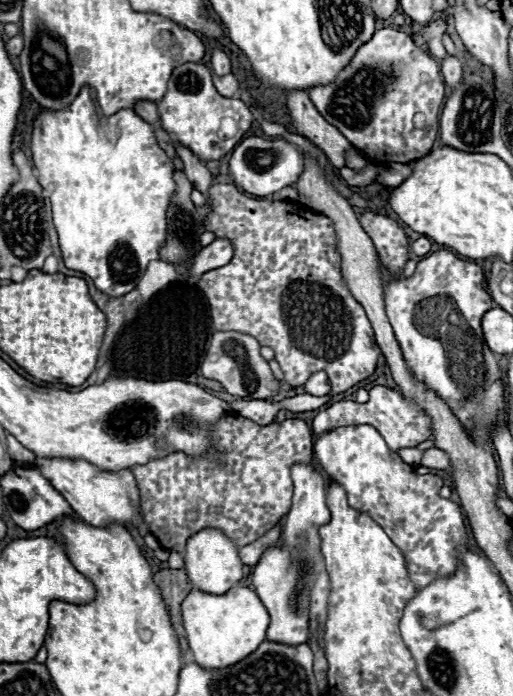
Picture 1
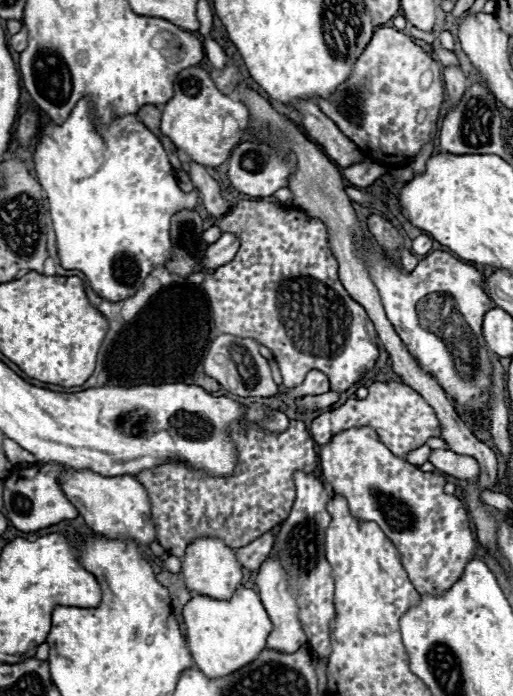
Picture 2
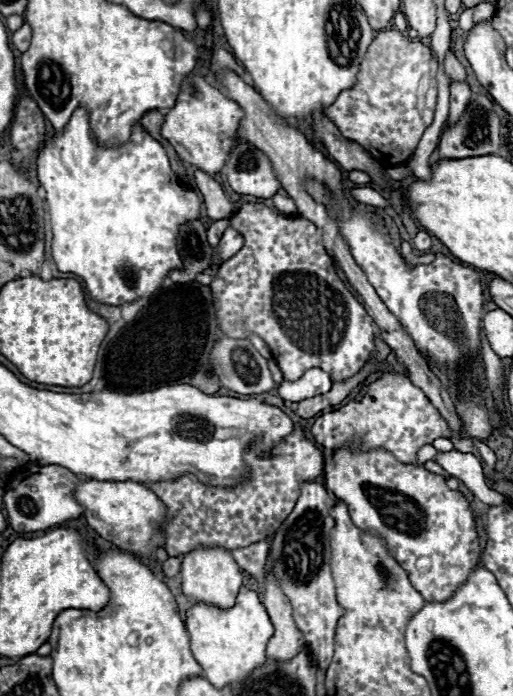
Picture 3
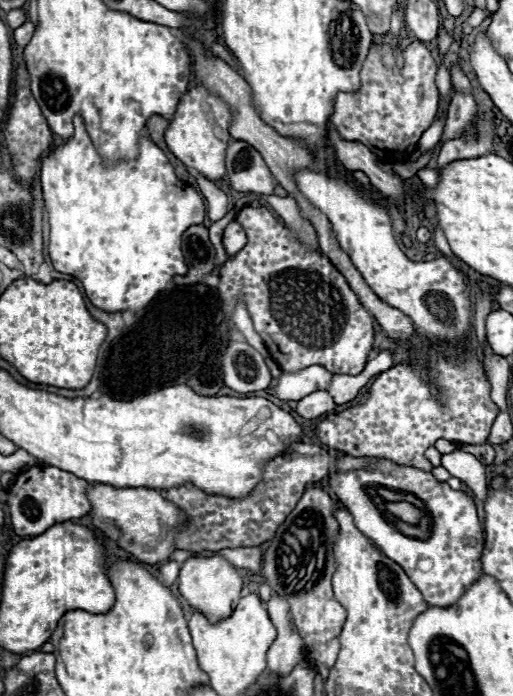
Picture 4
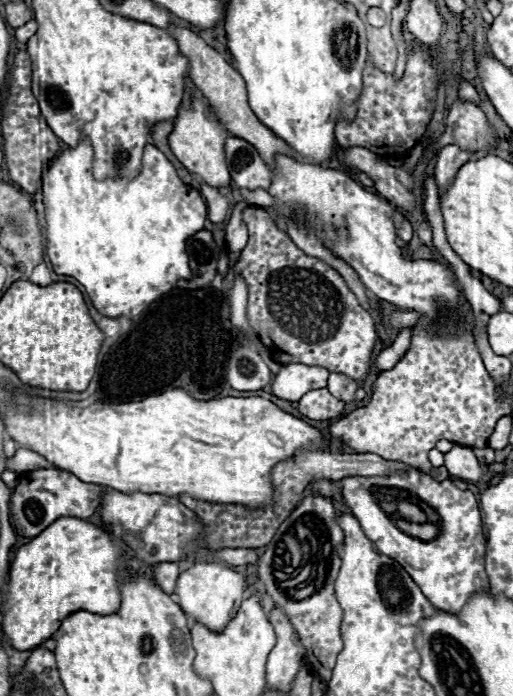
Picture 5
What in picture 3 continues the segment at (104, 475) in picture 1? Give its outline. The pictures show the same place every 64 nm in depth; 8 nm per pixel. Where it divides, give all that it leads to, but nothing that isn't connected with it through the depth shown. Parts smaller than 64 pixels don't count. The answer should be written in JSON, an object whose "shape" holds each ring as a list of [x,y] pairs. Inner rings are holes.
{"shape":[[[82,478],[74,488],[74,498],[84,508],[88,526],[96,530],[104,540],[114,542],[122,550],[136,552],[142,558],[152,558],[154,550],[164,544],[162,524],[166,520],[166,508],[144,484],[132,480],[112,482]]]}

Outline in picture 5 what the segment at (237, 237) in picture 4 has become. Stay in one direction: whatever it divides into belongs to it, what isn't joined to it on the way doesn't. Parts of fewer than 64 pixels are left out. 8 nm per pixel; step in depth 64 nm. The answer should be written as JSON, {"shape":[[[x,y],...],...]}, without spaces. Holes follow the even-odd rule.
{"shape":[[[238,202],[232,210],[232,216],[226,226],[226,244],[228,244],[228,252],[232,252],[232,254],[240,252],[248,242],[248,230],[246,230],[246,224],[242,222],[242,212],[246,208],[248,208],[246,202]]]}

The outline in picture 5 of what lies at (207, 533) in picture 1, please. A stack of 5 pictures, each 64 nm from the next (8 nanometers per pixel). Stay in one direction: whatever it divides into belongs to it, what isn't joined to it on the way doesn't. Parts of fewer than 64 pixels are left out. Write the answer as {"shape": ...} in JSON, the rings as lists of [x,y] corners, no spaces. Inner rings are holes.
{"shape":[[[212,560],[212,562],[192,562],[180,576],[176,584],[176,596],[178,604],[184,612],[188,612],[194,620],[202,622],[204,626],[212,630],[224,628],[232,616],[236,616],[236,608],[242,602],[244,592],[244,576],[236,570]]]}

